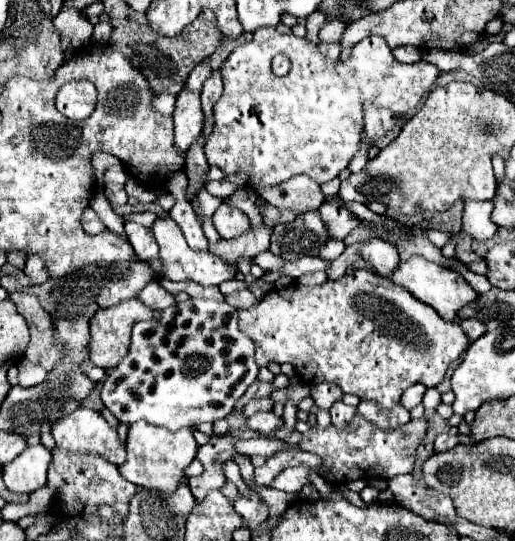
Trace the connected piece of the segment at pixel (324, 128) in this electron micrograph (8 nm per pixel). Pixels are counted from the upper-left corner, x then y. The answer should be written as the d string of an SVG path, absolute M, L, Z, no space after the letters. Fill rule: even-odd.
M262 28L262 30L256 30L256 32L254 32L252 42L248 42L248 44L244 44L244 46L238 46L238 48L222 62L220 74L222 74L222 80L224 80L224 94L222 94L222 98L220 98L220 100L216 102L216 106L214 106L214 130L212 130L212 134L210 134L210 138L206 140L206 146L204 146L208 164L210 164L210 166L218 166L224 174L238 174L238 172L248 174L248 186L252 186L252 188L262 188L262 186L264 186L264 188L270 188L270 186L282 184L284 180L288 180L288 178L292 178L292 176L296 176L296 174L306 174L306 176L310 176L310 178L312 178L314 182L318 182L318 184L324 184L324 182L328 182L328 180L336 178L336 176L340 174L340 170L344 170L344 168L348 166L348 162L354 158L354 154L358 152L358 146L360 146L360 140L362 140L362 128L364 128L364 104L366 104L366 102L376 104L378 108L390 110L394 116L410 114L410 112L420 104L422 96L430 90L430 86L436 82L436 78L440 76L440 70L438 70L434 64L424 62L424 60L414 62L414 64L402 64L402 62L398 62L398 60L392 56L392 50L390 50L390 46L386 44L386 40L384 40L384 38L378 38L378 36L368 36L368 38L364 38L362 42L358 42L358 44L354 46L354 50L352 50L352 54L350 54L350 58L348 58L346 62L340 62L340 60L330 62L330 60L322 58L322 56L318 54L318 46L312 44L312 42L306 42L306 38L298 38L298 36L294 36L292 32L282 34L282 32L278 32L276 28ZM276 54L286 54L286 56L290 58L290 64L292 64L290 72L288 72L286 76L282 76L282 78L276 76L276 74L272 72L272 68L270 68L270 62L272 62L272 58L274 58Z

